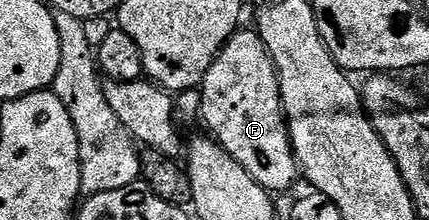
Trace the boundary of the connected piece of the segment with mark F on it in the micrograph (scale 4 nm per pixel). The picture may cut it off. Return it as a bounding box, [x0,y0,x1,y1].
[200,29,299,190]

